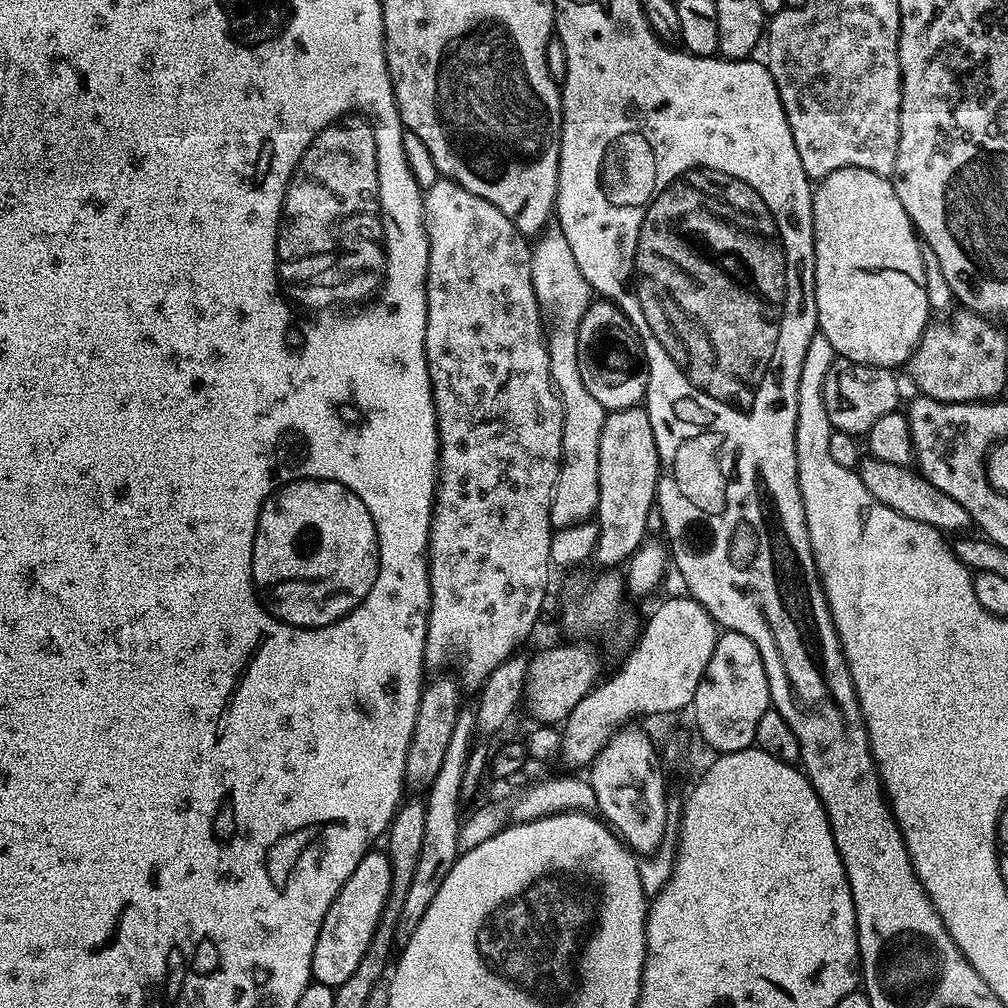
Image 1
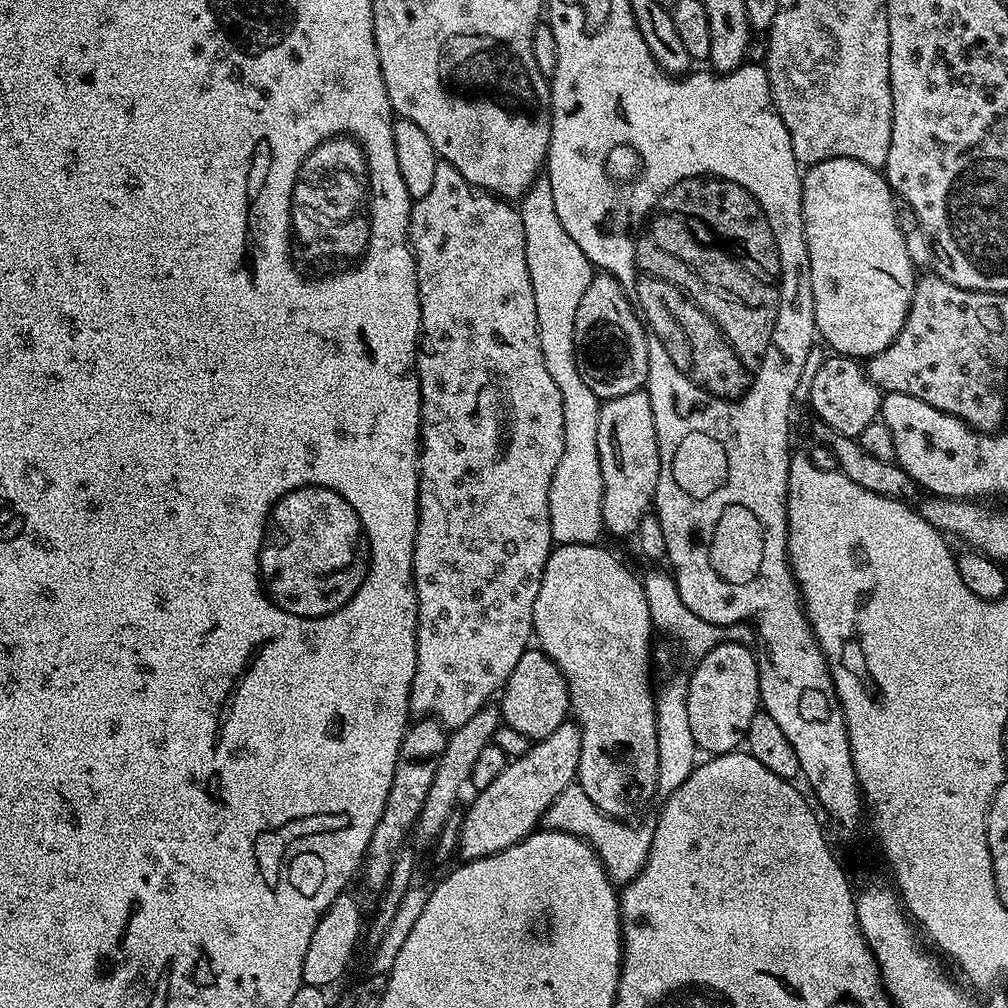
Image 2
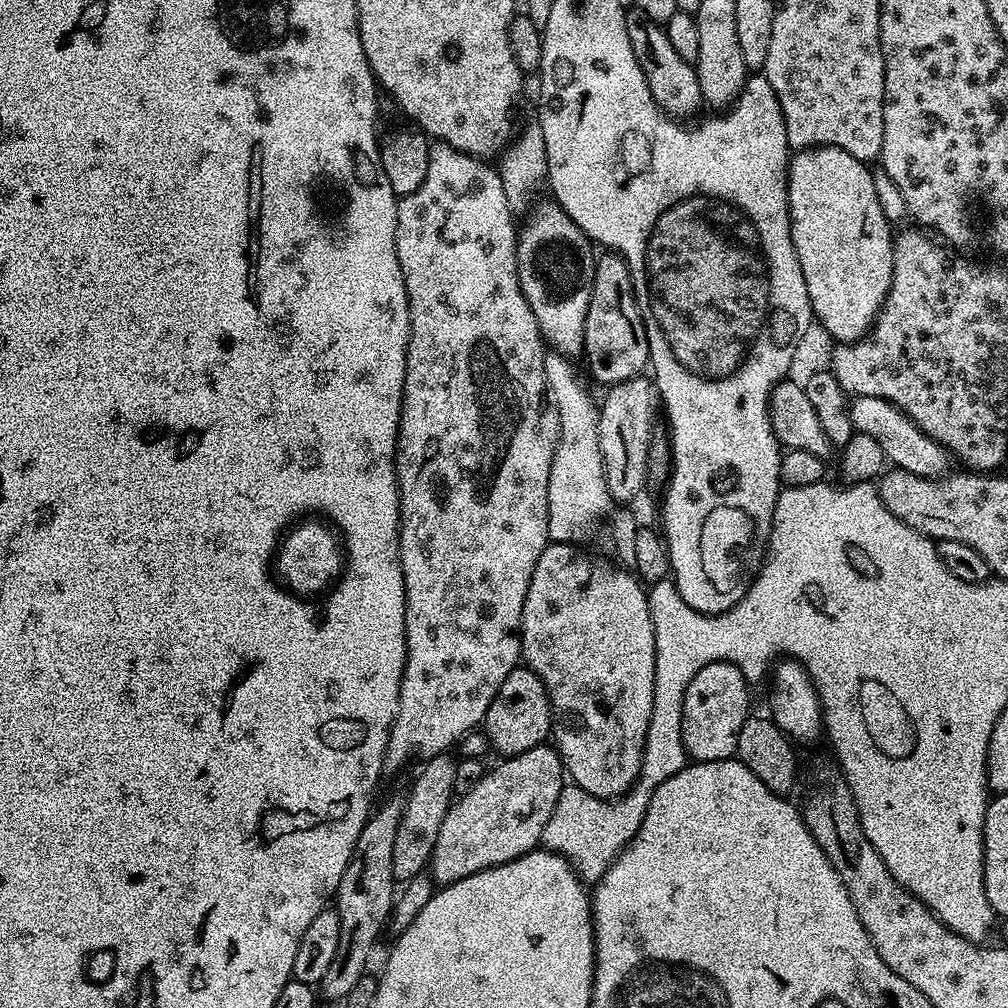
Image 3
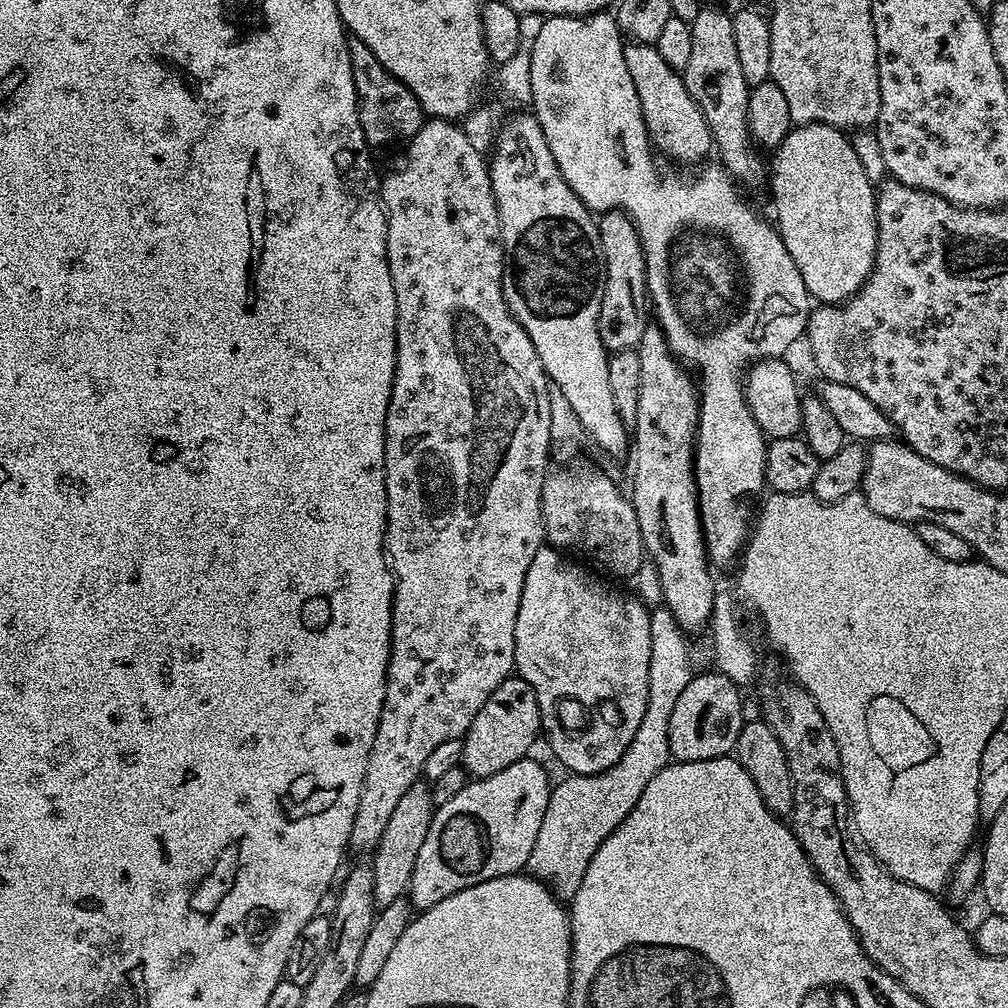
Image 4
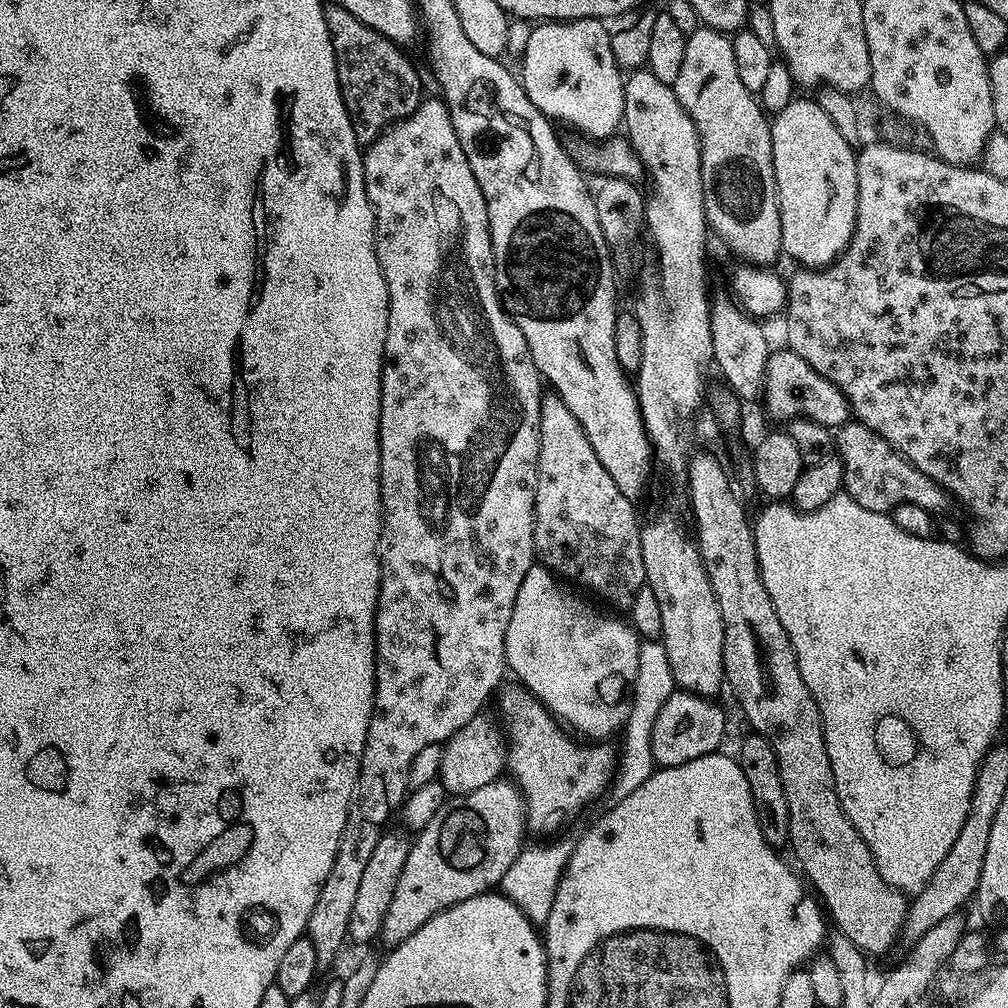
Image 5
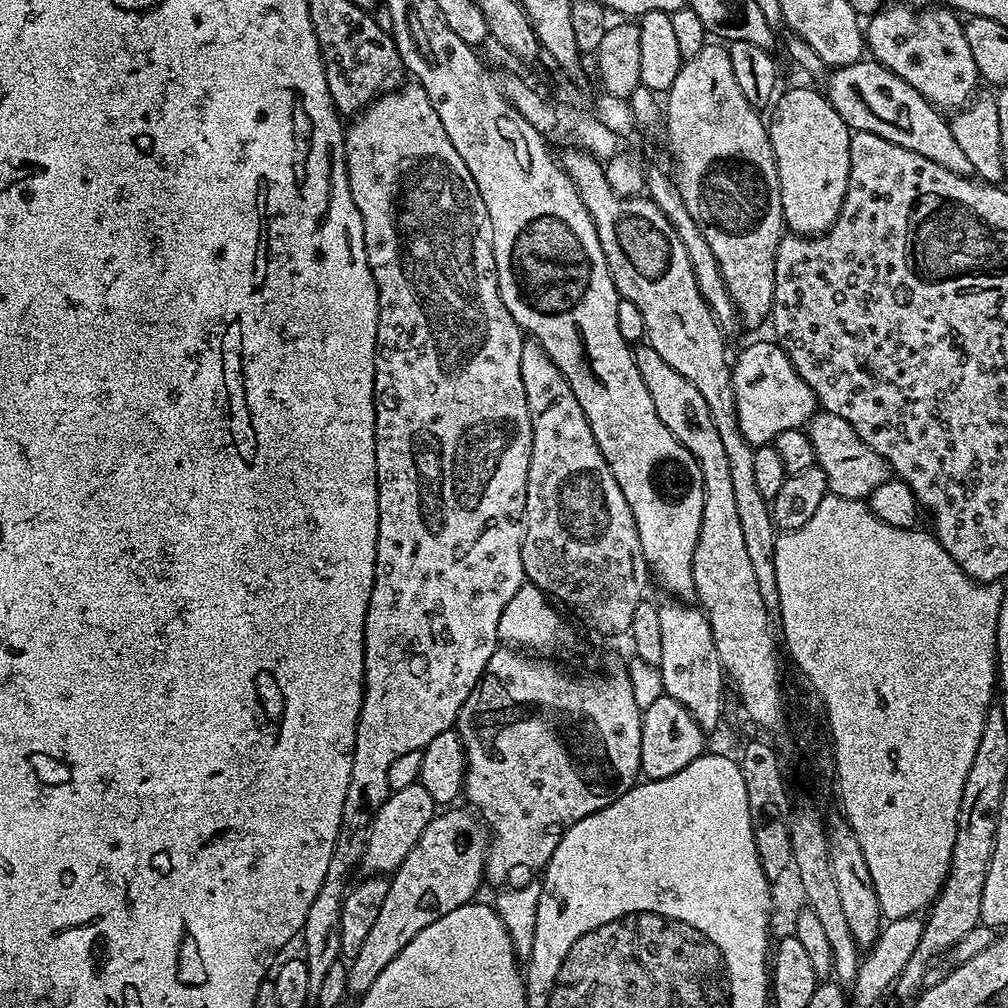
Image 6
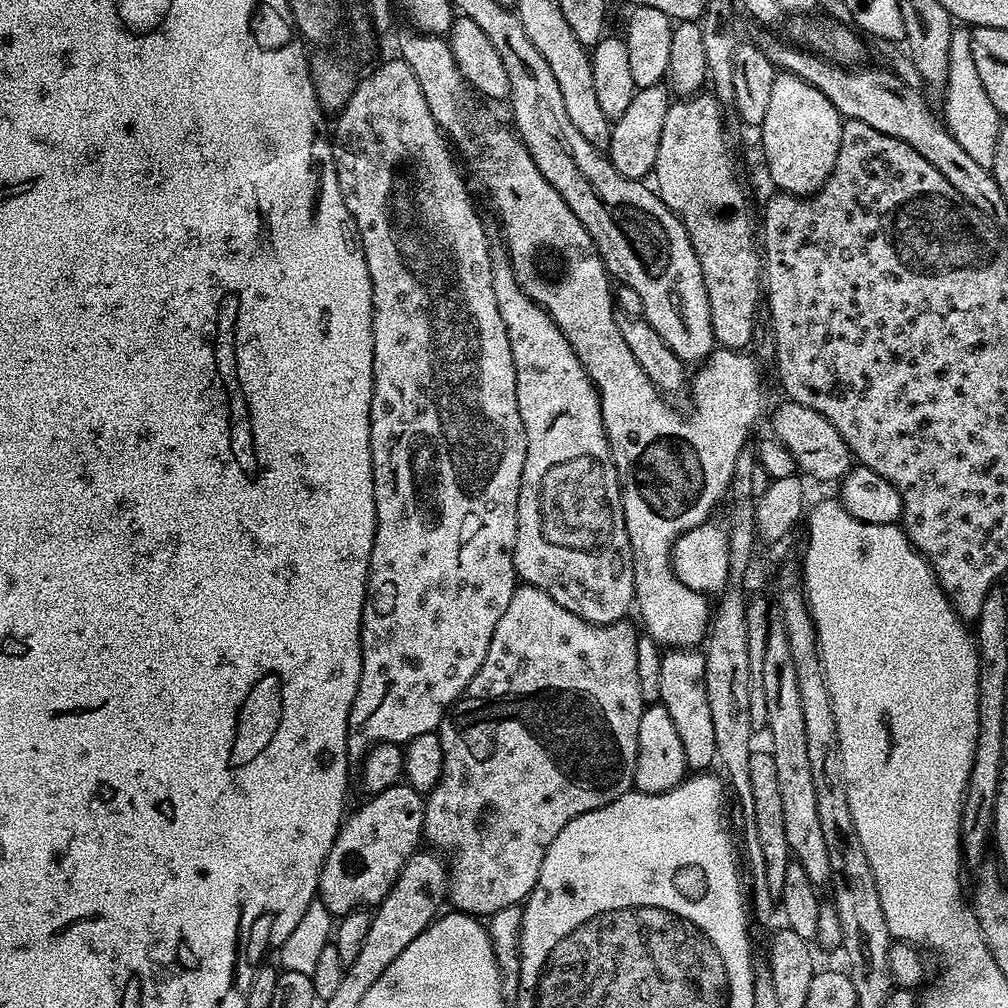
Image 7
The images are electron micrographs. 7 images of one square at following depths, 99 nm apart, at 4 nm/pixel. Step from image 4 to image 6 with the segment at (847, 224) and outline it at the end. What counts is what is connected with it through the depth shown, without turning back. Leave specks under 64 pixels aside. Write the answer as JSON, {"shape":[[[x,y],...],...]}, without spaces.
{"shape":[[[792,88],[783,92],[771,109],[772,120],[770,116],[767,125],[778,170],[784,223],[799,236],[817,236],[825,232],[840,213],[850,178],[852,132],[823,91]]]}

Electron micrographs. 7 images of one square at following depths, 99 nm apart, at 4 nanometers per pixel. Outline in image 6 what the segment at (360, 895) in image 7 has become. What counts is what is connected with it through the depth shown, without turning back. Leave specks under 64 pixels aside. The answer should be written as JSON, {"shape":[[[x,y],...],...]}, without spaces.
{"shape":[[[418,782],[406,786],[402,790],[392,792],[388,801],[378,810],[378,814],[372,819],[372,825],[368,831],[368,841],[364,847],[364,858],[362,868],[368,874],[391,874],[414,850],[418,838],[422,838],[422,830],[430,826],[430,822],[438,815],[438,805],[434,798],[430,798],[430,793],[426,791],[426,786]]]}

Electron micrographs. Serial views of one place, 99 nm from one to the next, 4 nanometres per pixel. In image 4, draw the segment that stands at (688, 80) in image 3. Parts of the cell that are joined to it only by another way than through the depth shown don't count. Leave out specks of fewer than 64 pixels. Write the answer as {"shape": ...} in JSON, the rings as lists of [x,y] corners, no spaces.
{"shape":[[[625,43],[624,57],[626,70],[630,70],[630,78],[634,78],[634,90],[638,90],[642,118],[646,122],[653,149],[661,157],[669,156],[680,164],[699,165],[707,161],[714,148],[712,131],[694,98],[690,98],[683,75],[666,63],[662,54],[658,54],[655,44]]]}

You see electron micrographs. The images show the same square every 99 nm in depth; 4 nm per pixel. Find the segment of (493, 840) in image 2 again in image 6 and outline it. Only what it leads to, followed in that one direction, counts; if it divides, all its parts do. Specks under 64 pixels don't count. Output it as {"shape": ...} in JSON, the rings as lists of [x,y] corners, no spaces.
{"shape":[[[449,807],[435,816],[430,826],[422,830],[422,838],[418,838],[414,850],[406,854],[402,866],[391,873],[382,910],[362,950],[348,964],[346,986],[349,997],[364,996],[366,990],[374,986],[378,974],[382,974],[382,970],[386,970],[386,966],[390,966],[390,962],[394,962],[394,958],[406,950],[415,936],[422,934],[430,922],[450,914],[450,910],[473,903],[475,896],[472,895],[479,890],[480,883],[485,883],[490,832],[479,815],[473,814],[467,807],[460,807]]]}

